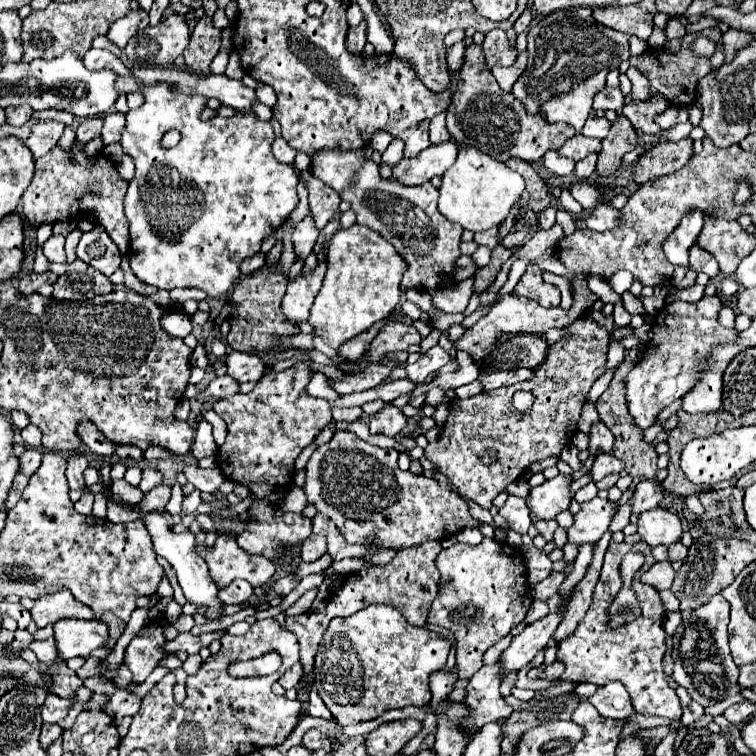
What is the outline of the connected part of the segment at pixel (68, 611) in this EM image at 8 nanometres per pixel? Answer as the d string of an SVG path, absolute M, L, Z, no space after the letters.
M61 590L37 598L31 608L31 616L39 628L45 628L47 624L55 624L63 618L81 618L81 620L95 618L93 612L85 604L77 602L69 590Z

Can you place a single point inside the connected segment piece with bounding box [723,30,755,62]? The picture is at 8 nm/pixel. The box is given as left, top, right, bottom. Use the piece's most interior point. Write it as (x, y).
(733, 39)

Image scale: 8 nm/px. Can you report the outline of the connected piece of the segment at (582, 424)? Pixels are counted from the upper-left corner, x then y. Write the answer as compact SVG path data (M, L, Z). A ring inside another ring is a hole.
M584 404L581 417L578 422L578 430L590 435L591 427L599 420L599 414L593 404Z

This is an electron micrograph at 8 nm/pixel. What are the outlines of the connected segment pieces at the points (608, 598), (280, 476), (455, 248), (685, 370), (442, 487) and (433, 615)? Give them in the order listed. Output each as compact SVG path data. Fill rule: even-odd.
M611 542L609 550L605 554L605 562L601 568L601 576L599 582L595 586L591 608L587 611L587 616L583 618L583 622L577 626L575 634L567 640L563 640L557 646L557 658L565 664L565 672L563 672L563 680L571 680L575 684L579 682L591 682L597 686L605 686L611 680L619 680L625 684L633 707L639 714L647 714L647 716L663 716L669 718L671 722L681 720L681 704L679 704L679 696L675 694L675 690L669 688L669 682L663 674L663 654L665 654L665 630L663 630L663 616L665 616L665 606L659 598L659 592L641 582L643 572L649 570L649 566L653 566L655 560L651 556L651 546L645 542L639 544L617 544ZM627 552L641 552L645 556L643 566L637 570L637 576L633 578L633 588L637 590L637 598L641 600L641 608L643 614L637 622L631 622L619 630L610 630L607 619L607 606L611 604L613 598L621 589L621 576L619 576L619 566L625 558Z
M295 362L287 370L265 372L251 392L221 398L213 404L213 410L229 428L227 440L217 452L217 464L229 480L249 486L251 496L255 498L251 510L255 512L257 522L249 524L237 538L245 552L277 558L283 546L303 542L311 534L311 520L301 514L279 512L279 504L289 490L291 476L295 474L293 460L331 422L333 404L309 396L305 392L309 380L311 368L305 362Z
M329 148L319 150L311 156L311 168L315 178L331 186L341 200L347 200L357 214L357 224L363 224L371 230L377 230L385 240L389 240L401 258L407 262L407 272L401 280L401 290L411 288L425 292L441 292L453 288L455 282L455 260L461 256L461 224L445 220L437 210L439 192L431 182L407 186L395 178L381 178L379 164L365 156L365 148L359 150L341 150Z
M705 296L695 304L673 302L667 304L653 322L653 340L645 346L643 362L627 374L627 404L631 416L637 420L639 428L649 428L659 412L685 396L703 376L711 364L711 350L721 344L737 340L737 330L727 330L719 324L717 314L723 308L723 302L713 296Z
M337 432L327 444L319 446L307 462L307 476L303 486L307 504L315 506L319 514L333 520L347 542L365 542L371 534L375 534L383 548L409 548L427 540L443 540L457 534L461 528L475 528L481 524L469 516L465 500L459 494L451 492L447 484L399 470L397 456L399 452L395 448L379 448L367 444L357 438L355 432Z
M483 538L477 546L457 542L451 548L443 548L439 552L435 564L441 572L441 588L439 588L437 598L433 600L427 620L431 624L439 624L439 626L453 630L453 634L457 638L459 676L469 678L483 666L483 654L487 652L487 648L493 646L495 642L499 642L503 636L507 636L511 632L511 628L525 618L525 614L533 602L533 596L527 596L529 586L527 586L525 564L523 564L523 558L517 548L513 548L509 544L501 546L493 538Z

